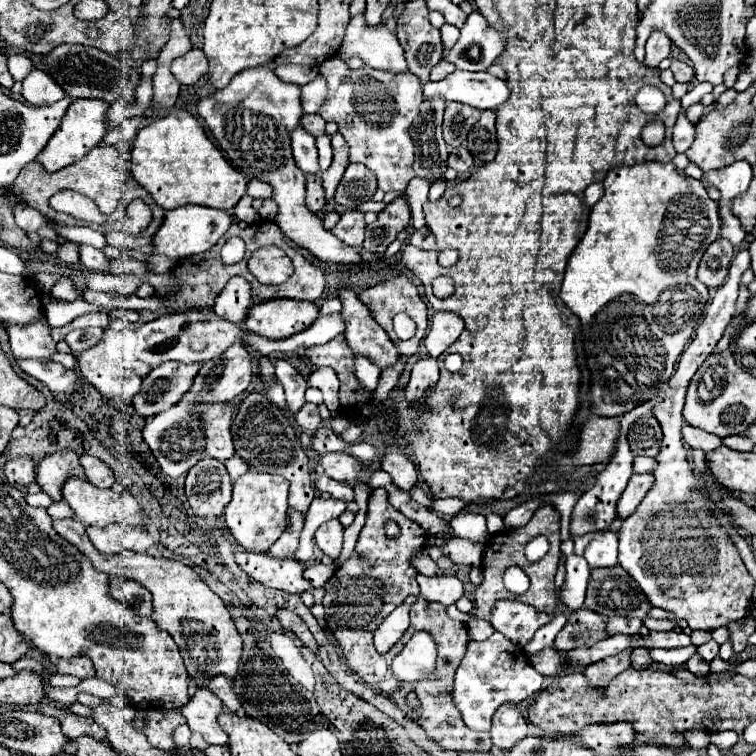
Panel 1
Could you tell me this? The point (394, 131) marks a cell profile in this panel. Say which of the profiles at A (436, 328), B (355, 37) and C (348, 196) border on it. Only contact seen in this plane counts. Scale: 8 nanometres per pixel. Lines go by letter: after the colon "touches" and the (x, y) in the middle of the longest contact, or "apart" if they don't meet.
A: apart
B: touches (383, 70)
C: touches (369, 169)

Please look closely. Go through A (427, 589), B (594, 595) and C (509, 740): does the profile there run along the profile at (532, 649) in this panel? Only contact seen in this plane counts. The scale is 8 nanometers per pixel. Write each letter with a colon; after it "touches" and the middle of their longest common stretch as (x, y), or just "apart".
A: apart
B: apart
C: apart

